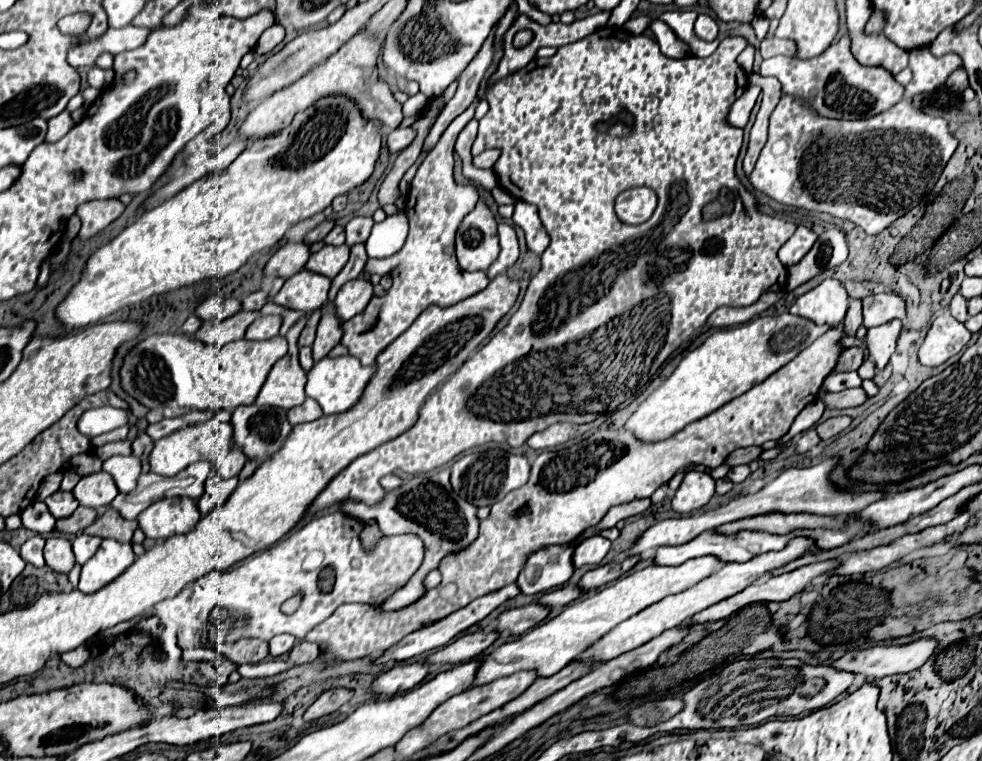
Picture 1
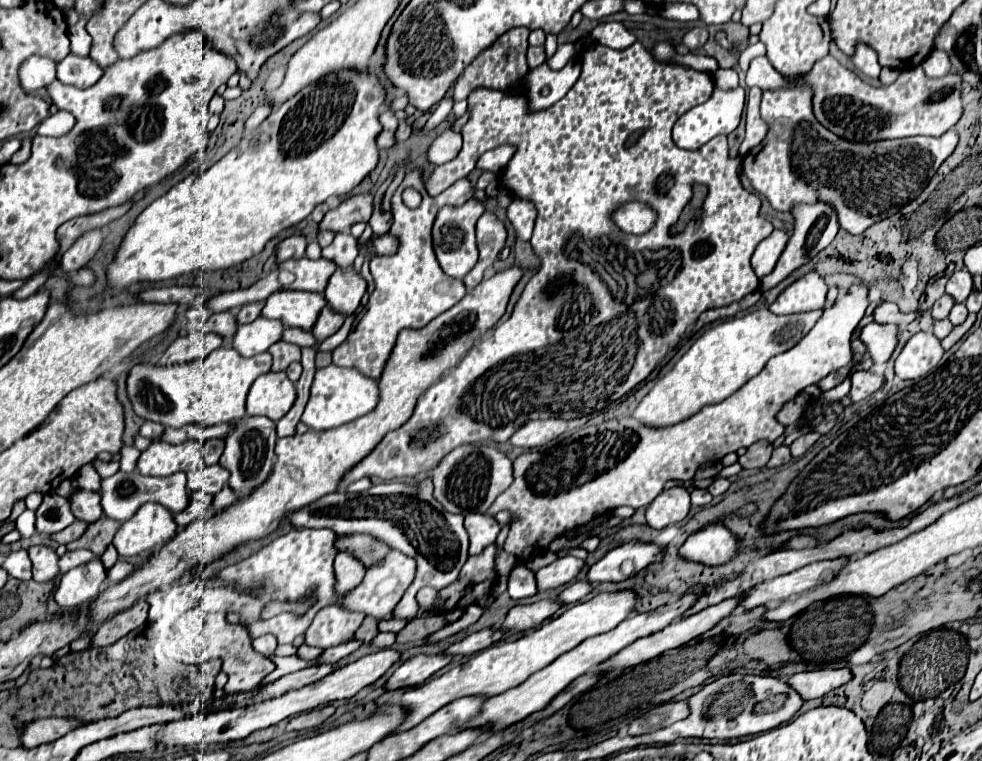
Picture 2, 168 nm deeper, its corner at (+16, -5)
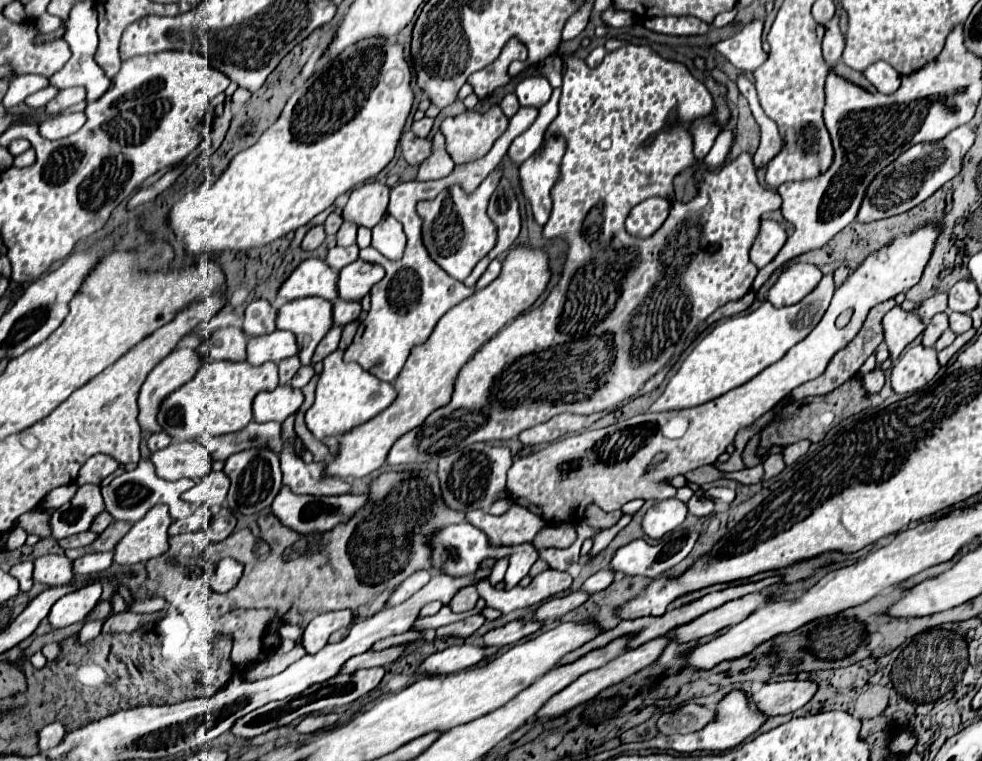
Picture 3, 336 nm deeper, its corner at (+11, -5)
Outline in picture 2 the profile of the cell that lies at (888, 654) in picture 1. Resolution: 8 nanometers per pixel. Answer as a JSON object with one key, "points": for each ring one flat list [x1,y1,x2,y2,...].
{"points":[[840,668,840,670,812,670,812,672,800,672,790,676,786,682,790,688,794,688,802,700,812,700,812,698,822,698,830,690,846,684,852,678,850,670]]}

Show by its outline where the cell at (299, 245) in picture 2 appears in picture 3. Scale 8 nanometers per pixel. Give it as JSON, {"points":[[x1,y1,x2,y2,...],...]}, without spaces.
{"points":[[315,226,315,228,311,228,311,230,305,234,305,238,303,238,303,242,301,242,301,248,303,248,303,250,315,250,317,246,321,246,323,240,325,240,325,230,323,230,323,226]]}

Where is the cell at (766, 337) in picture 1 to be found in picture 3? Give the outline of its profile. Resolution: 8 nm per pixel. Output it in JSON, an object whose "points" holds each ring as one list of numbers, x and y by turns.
{"points":[[825,274,819,286,793,306,775,308,773,304,763,302,757,310,749,314,739,314,717,322,717,326,685,358,679,372,669,380,663,394,651,404,649,410,665,412,665,410,693,408,745,384,761,370,783,358,789,348,801,342,817,326,817,322,823,318,825,310,829,308,833,292,835,292,833,276]]}

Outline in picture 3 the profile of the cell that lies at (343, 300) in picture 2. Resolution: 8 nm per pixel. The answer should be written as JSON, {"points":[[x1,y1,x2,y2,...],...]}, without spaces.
{"points":[[359,258,341,270,337,294,341,300,359,302,383,278,383,274,385,272,379,264,371,264]]}

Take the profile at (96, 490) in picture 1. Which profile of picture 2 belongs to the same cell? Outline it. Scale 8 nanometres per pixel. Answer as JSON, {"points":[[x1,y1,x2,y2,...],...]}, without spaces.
{"points":[[84,490,76,492,76,496,72,496,70,500,70,506,72,506,74,516,86,524,92,524,102,516,100,496,94,492,84,492]]}

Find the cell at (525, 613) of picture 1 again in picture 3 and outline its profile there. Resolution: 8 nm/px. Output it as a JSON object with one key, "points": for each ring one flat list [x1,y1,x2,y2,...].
{"points":[[579,590,579,592,571,592,571,594,567,594,567,596,561,596,561,598,551,598,551,600,543,602,543,604,535,610,533,618,535,618,537,622,547,622,547,620,561,618,561,616,565,616,567,612,575,610,577,606,581,606,587,598,589,598,589,596,587,596,585,592,581,592,581,590]]}

